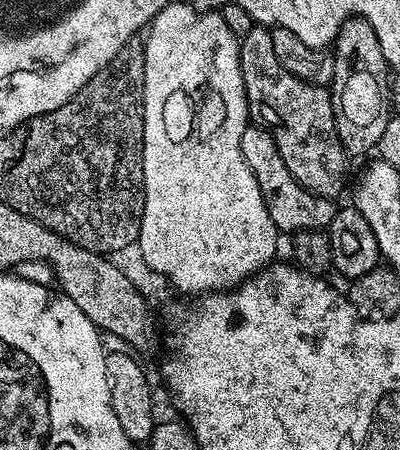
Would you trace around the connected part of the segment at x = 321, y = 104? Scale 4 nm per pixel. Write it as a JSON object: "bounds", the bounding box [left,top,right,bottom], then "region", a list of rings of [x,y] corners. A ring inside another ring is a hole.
{"bounds":[238,24,348,199],"region":[[[255,24],[240,38],[238,51],[250,113],[270,131],[284,164],[288,164],[288,172],[292,172],[294,179],[308,192],[321,198],[337,199],[348,155],[338,139],[329,89],[292,76],[292,72],[280,64],[274,51],[273,33],[267,27]]]}

